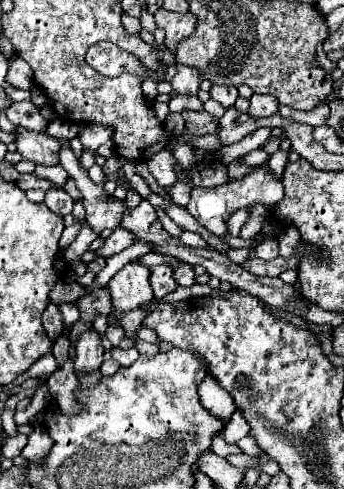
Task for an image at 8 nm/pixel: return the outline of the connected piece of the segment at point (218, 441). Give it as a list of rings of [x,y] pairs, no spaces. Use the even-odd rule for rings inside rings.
[[[220,433],[213,438],[211,449],[214,453],[224,458],[231,454],[242,453],[238,446],[227,444],[223,438],[223,435]]]

